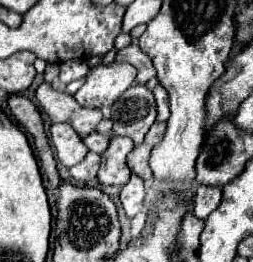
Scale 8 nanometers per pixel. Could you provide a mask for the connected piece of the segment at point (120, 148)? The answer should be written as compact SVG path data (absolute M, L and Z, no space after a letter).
M113 137L107 151L101 155L99 181L101 185L125 185L131 177L127 167L127 155L133 151L133 141L129 137Z

